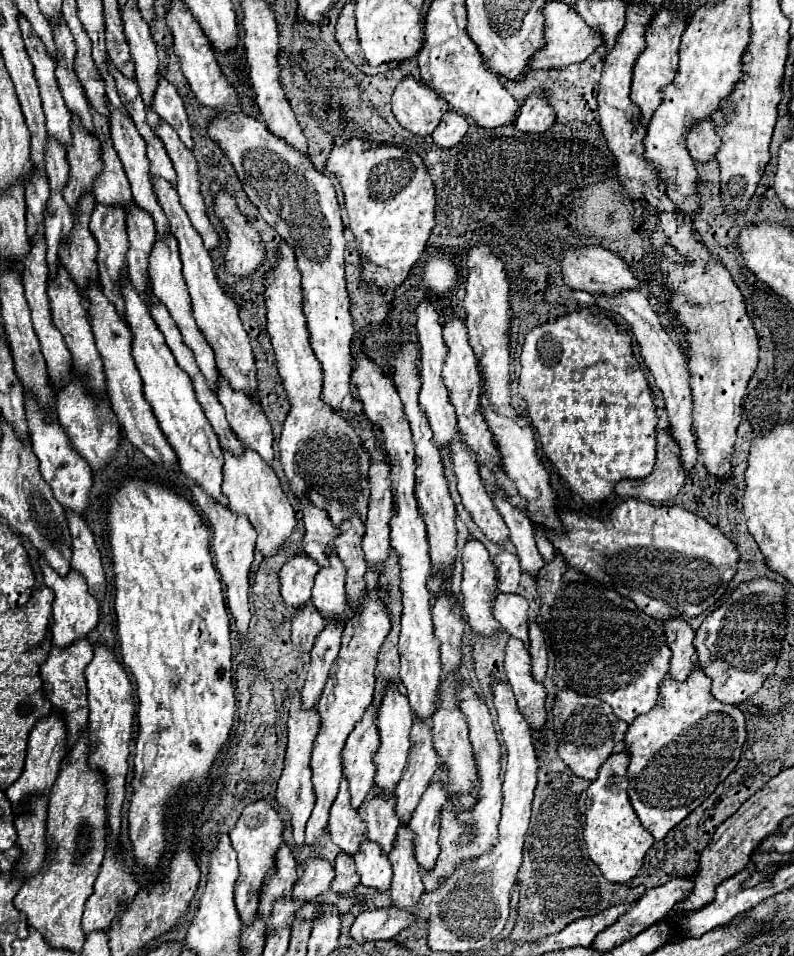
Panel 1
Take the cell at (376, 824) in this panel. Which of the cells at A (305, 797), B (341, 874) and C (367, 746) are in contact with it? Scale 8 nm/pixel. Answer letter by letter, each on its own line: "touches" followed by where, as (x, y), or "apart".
A: apart
B: apart
C: touches (365, 798)

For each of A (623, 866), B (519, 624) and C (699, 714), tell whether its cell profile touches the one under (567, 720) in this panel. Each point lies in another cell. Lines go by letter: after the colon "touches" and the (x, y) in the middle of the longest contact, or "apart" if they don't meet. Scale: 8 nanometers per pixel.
A: touches (602, 764)
B: apart
C: touches (624, 734)

